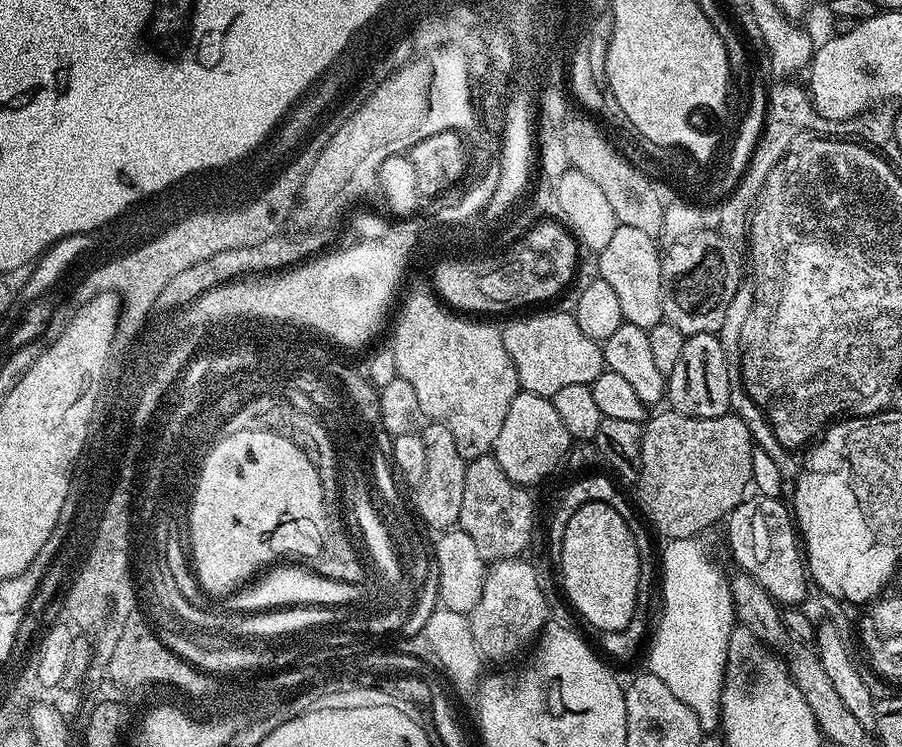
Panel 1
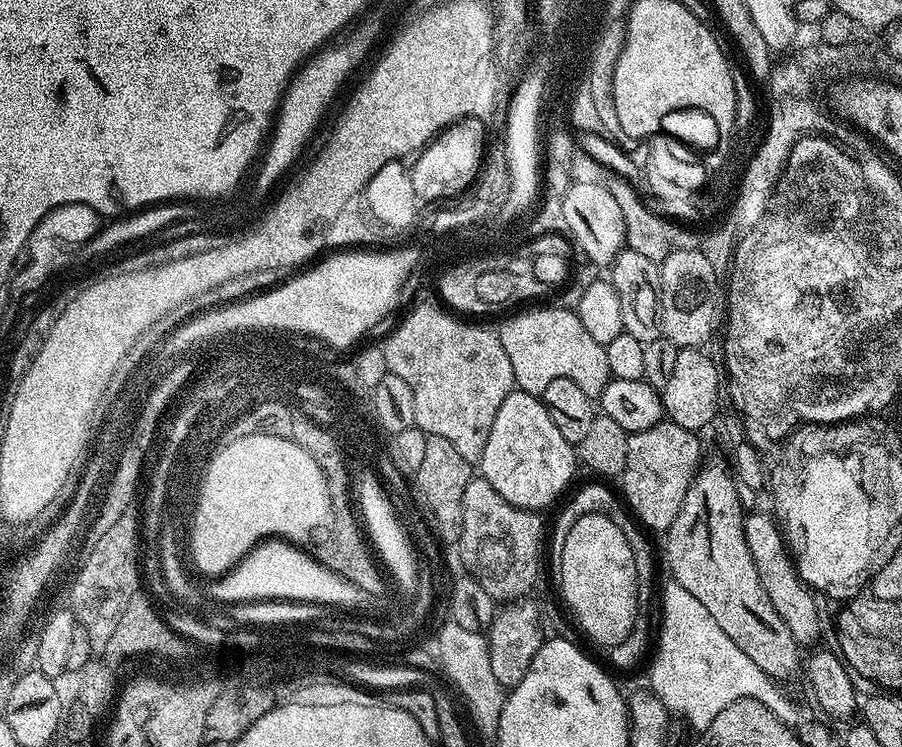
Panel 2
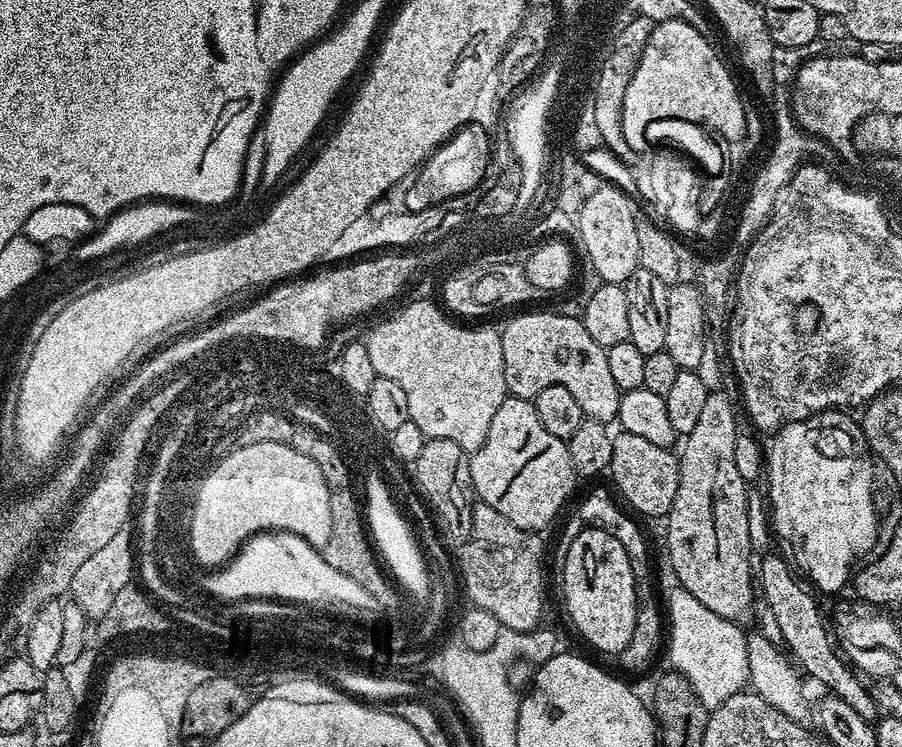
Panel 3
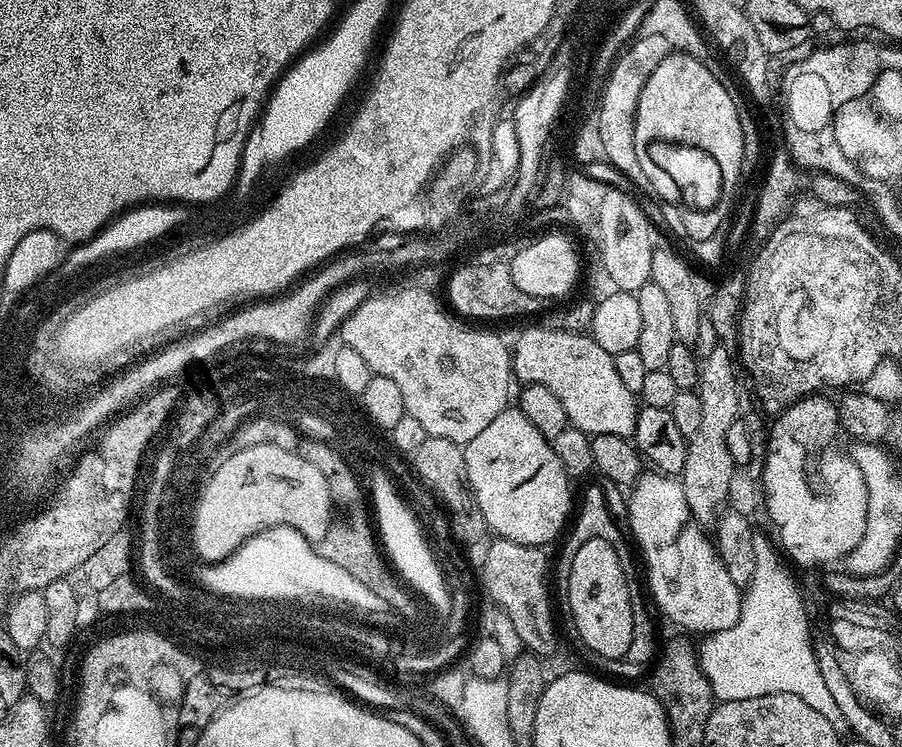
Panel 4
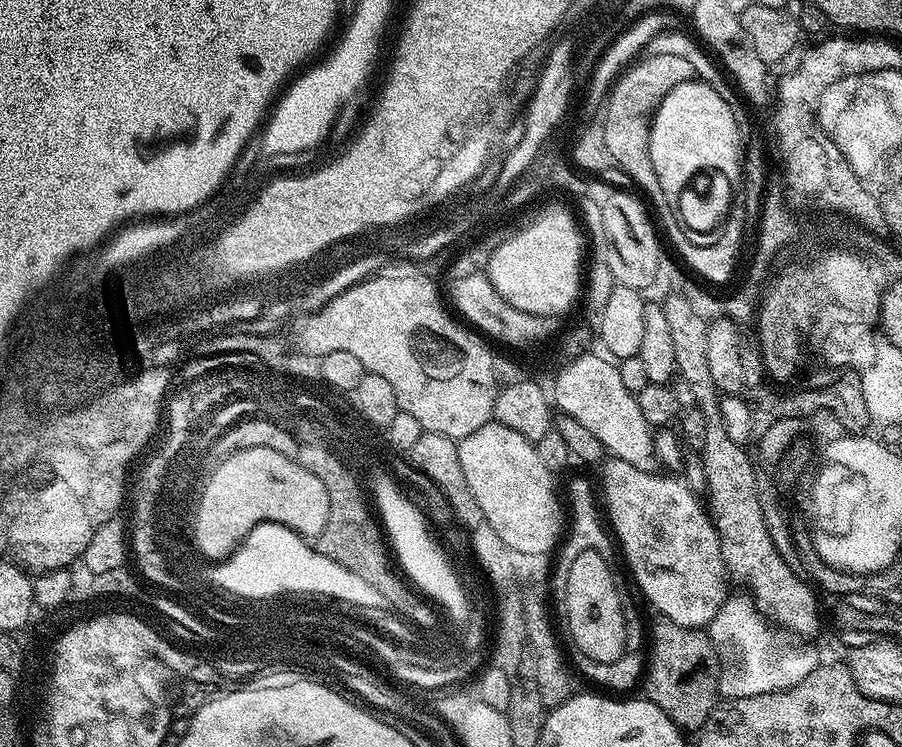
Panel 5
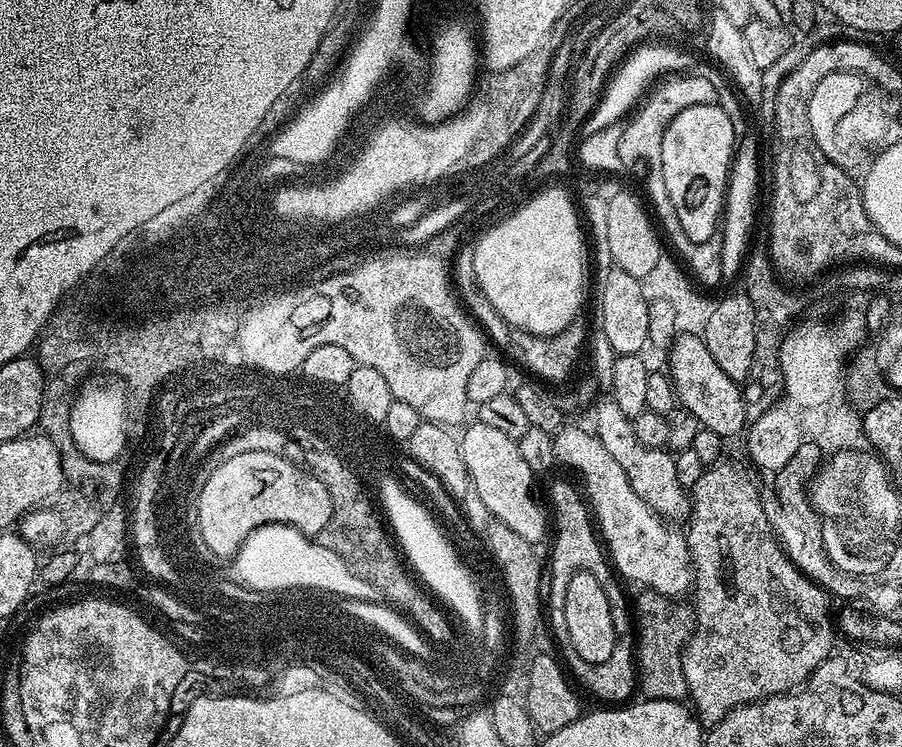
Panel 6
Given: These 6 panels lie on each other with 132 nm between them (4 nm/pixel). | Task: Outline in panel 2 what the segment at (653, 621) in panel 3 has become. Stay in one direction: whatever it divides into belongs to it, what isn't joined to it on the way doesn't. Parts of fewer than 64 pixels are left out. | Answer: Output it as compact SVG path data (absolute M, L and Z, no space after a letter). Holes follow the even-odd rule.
M596 482L600 484L588 484L585 488L580 488L576 493L571 493L572 501L568 504L569 517L585 516L590 512L602 512L609 516L614 522L618 522L634 550L634 562L636 563L636 617L634 626L630 634L618 646L607 649L606 656L616 668L632 668L648 652L648 631L652 628L652 579L656 576L656 560L652 557L652 548L648 545L648 540L643 536L641 525L635 519L630 518L625 505L619 499L612 497L612 492L607 488L607 483ZM625 512L625 513L624 513ZM628 520L628 521L627 521ZM641 532L641 533L640 533ZM648 652L648 653L647 653Z

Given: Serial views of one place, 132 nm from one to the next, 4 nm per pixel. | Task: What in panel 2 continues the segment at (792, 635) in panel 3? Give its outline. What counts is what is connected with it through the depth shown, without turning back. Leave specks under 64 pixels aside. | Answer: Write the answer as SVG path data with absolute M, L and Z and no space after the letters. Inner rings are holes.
M749 511L744 518L744 533L746 546L750 546L750 558L754 558L754 566L758 566L762 590L766 590L766 598L770 598L774 610L778 610L778 618L786 622L786 630L794 634L797 644L807 646L811 640L816 640L820 636L820 608L816 605L817 597L796 571L777 517L771 511L760 511Z

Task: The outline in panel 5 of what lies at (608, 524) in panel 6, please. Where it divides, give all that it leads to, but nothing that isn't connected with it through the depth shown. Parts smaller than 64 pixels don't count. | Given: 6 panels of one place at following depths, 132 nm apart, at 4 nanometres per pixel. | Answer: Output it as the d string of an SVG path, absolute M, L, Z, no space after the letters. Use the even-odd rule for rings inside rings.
M609 457L603 463L603 468L602 498L603 501L604 498L606 500L604 508L607 519L608 516L610 518L608 524L613 528L613 535L617 536L615 539L619 549L621 546L637 586L663 619L687 628L707 627L728 597L728 575L721 556L720 536L711 517L704 511L703 503L699 503L699 497L677 477L642 471L630 462L616 457Z

